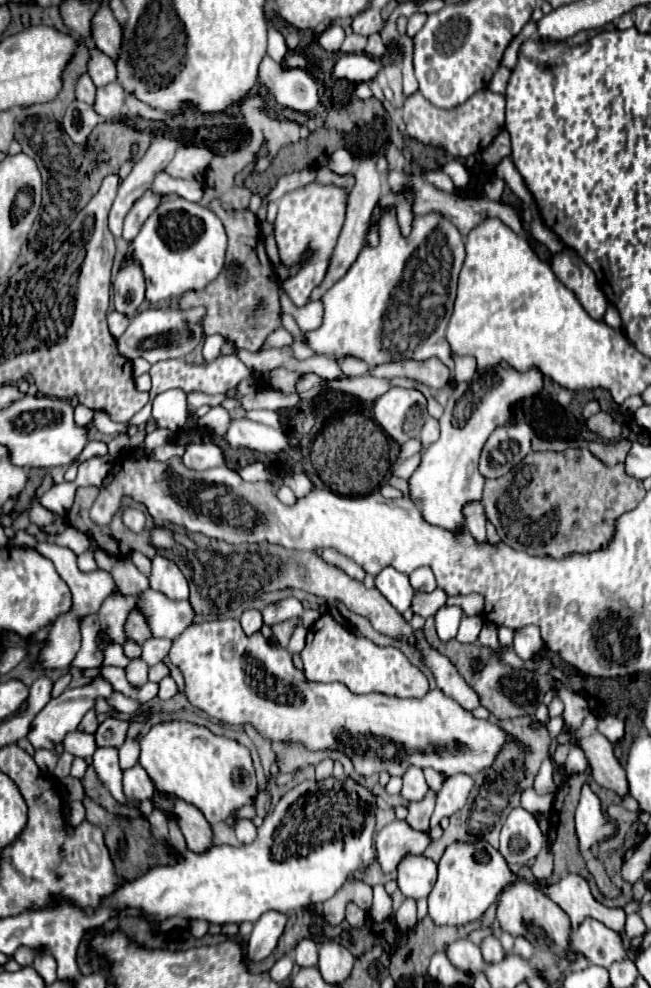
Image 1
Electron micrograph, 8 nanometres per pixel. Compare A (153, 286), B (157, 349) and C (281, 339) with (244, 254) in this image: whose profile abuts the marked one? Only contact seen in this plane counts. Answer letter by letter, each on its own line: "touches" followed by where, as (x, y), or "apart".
A: touches (224, 254)
B: touches (203, 317)
C: touches (267, 336)

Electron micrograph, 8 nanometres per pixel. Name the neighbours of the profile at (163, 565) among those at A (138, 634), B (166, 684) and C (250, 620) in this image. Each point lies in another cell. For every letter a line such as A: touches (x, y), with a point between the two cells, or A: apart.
A: apart
B: apart
C: apart

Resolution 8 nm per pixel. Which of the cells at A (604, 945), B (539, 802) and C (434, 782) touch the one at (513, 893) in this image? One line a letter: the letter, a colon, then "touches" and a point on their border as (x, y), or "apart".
A: touches (572, 944)
B: apart
C: apart

